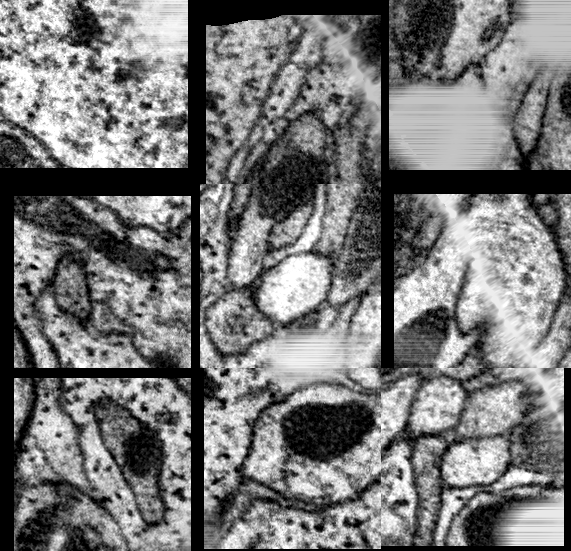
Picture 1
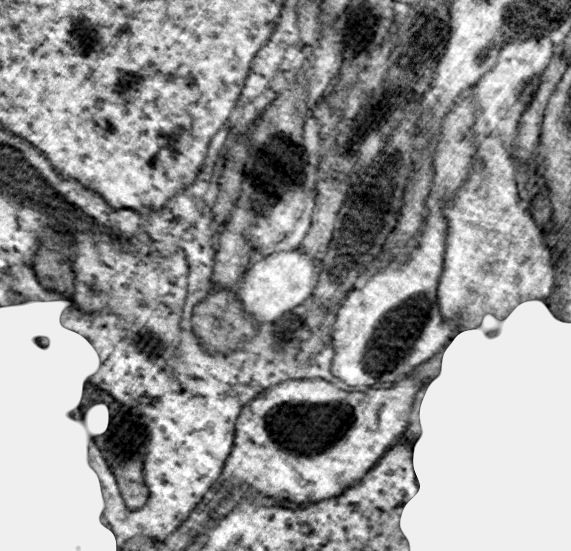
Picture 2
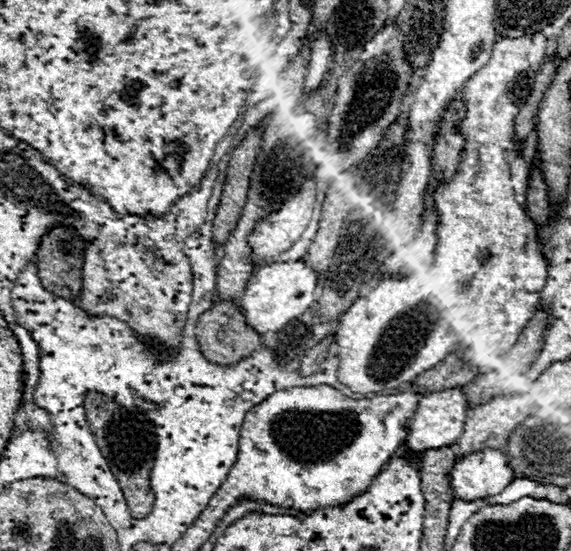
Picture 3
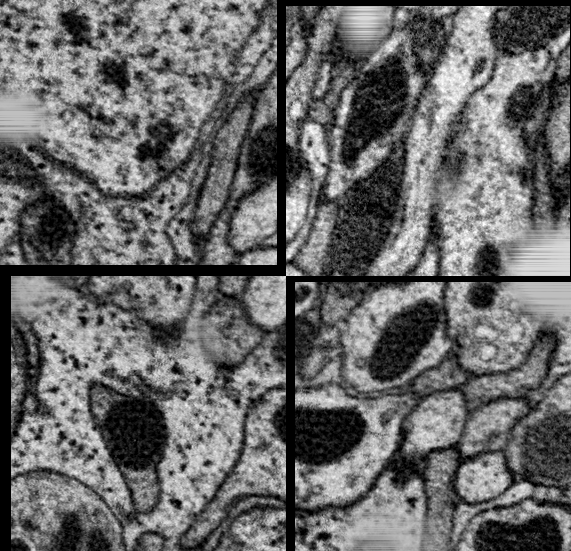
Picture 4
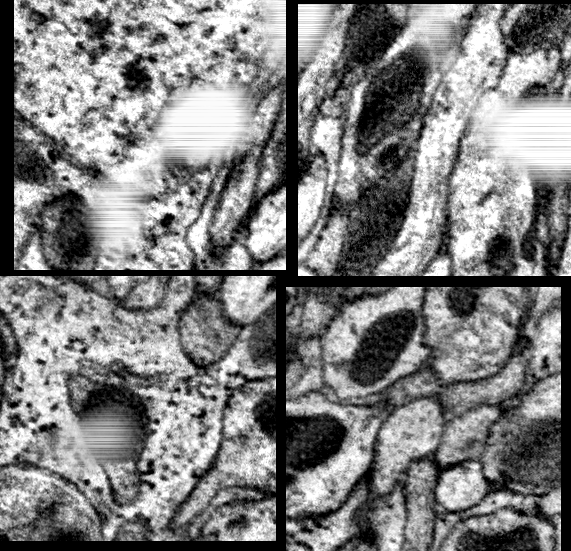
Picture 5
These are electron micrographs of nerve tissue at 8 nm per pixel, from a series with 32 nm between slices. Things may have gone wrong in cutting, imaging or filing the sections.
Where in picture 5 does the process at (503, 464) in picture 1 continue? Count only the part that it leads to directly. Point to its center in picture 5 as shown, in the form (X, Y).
(461, 487)

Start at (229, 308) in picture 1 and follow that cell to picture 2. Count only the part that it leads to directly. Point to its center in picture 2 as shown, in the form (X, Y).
(220, 323)

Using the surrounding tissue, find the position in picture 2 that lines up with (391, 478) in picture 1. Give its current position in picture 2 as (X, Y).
(395, 477)

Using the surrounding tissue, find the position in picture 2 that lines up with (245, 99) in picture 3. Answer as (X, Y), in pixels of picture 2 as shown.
(239, 93)

